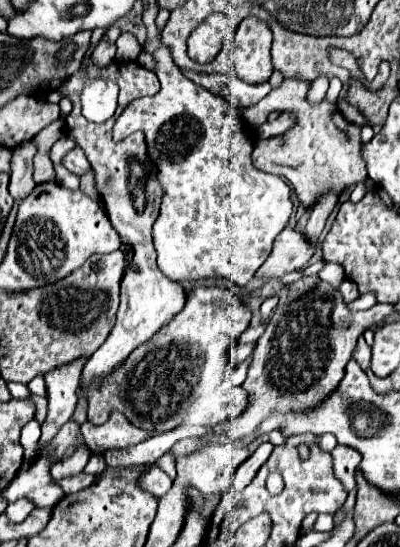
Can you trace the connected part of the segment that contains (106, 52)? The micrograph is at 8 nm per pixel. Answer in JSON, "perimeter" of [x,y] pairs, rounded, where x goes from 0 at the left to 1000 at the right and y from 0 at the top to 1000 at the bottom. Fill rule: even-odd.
{"perimeter":[[[263,68],[233,90],[233,112],[248,122],[268,122],[288,108],[288,79],[273,79]]]}

